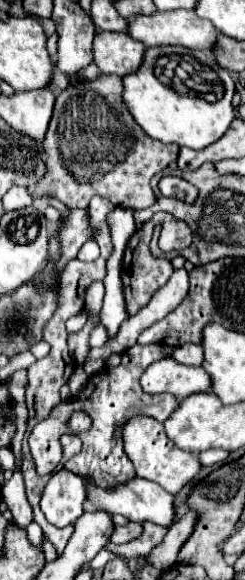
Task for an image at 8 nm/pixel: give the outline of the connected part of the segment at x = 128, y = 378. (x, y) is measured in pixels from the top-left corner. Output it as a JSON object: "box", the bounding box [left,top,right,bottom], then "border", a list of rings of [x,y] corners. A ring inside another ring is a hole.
{"box":[32,345,178,485],"border":[[[134,345],[130,347],[130,351],[126,351],[126,355],[122,355],[122,363],[114,369],[104,367],[100,373],[92,375],[92,381],[88,383],[88,395],[80,397],[80,399],[72,399],[72,401],[62,401],[58,403],[52,413],[42,421],[42,425],[36,425],[32,431],[32,457],[36,463],[36,471],[38,475],[46,475],[46,467],[42,467],[42,443],[48,439],[48,443],[56,449],[58,437],[64,433],[70,433],[66,427],[66,419],[70,417],[70,413],[74,409],[86,409],[90,413],[90,417],[94,419],[94,425],[90,431],[82,433],[82,451],[72,457],[70,461],[66,461],[64,469],[76,473],[76,475],[90,475],[96,479],[98,485],[118,485],[122,481],[132,479],[134,473],[134,465],[132,461],[128,461],[124,447],[122,447],[122,437],[120,437],[120,427],[124,425],[124,421],[128,421],[132,415],[138,413],[146,413],[156,417],[158,421],[164,421],[174,409],[178,399],[172,395],[150,395],[144,393],[140,387],[140,375],[144,373],[144,369],[162,359],[160,353],[160,345]],[[46,427],[48,427],[48,435],[46,435]]]}

